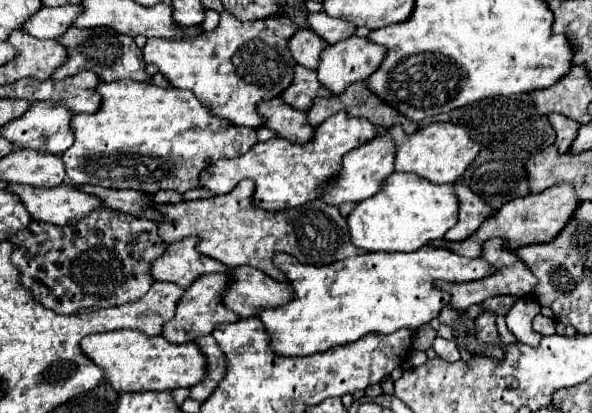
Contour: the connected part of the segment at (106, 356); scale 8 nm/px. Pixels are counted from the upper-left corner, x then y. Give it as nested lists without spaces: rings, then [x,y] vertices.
[[[123,329],[81,339],[81,351],[97,367],[105,369],[105,381],[117,391],[171,391],[177,387],[193,387],[205,377],[205,357],[195,343],[169,343],[161,335],[149,337],[139,331]]]

